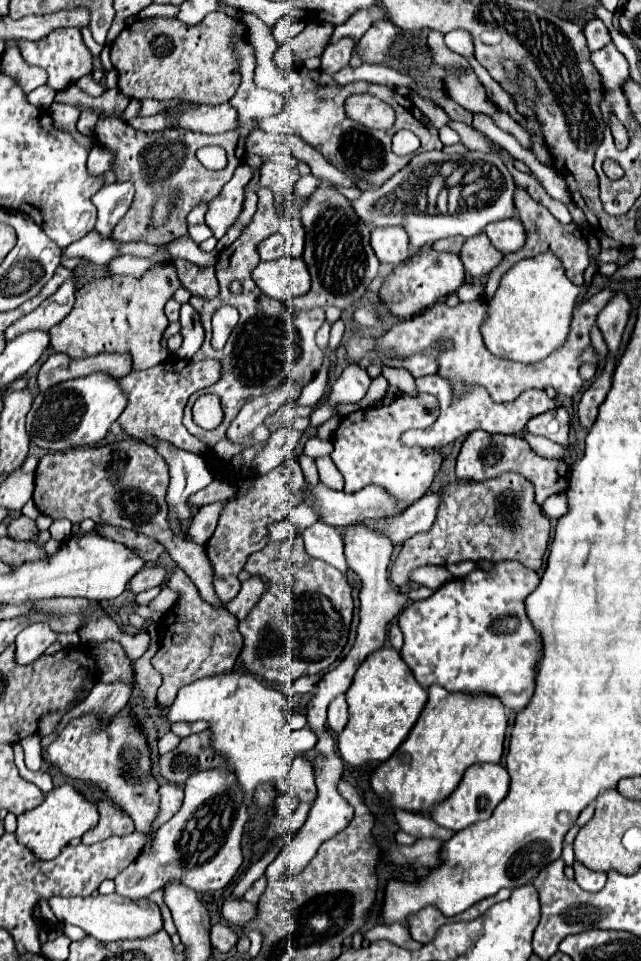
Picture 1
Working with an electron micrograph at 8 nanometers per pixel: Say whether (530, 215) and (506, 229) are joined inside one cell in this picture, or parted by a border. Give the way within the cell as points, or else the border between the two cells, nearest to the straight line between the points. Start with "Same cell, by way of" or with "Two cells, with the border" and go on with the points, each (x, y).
Two cells, with the border (503, 255), (517, 252), (526, 243), (527, 236), (524, 225), (516, 214)

